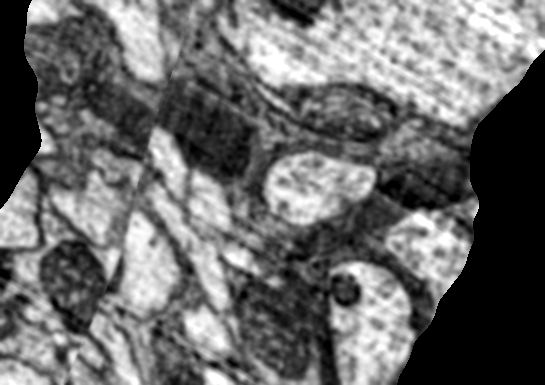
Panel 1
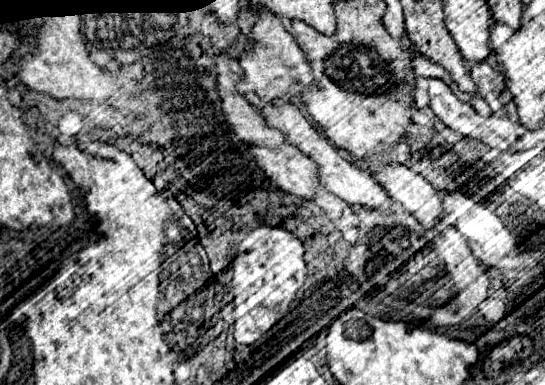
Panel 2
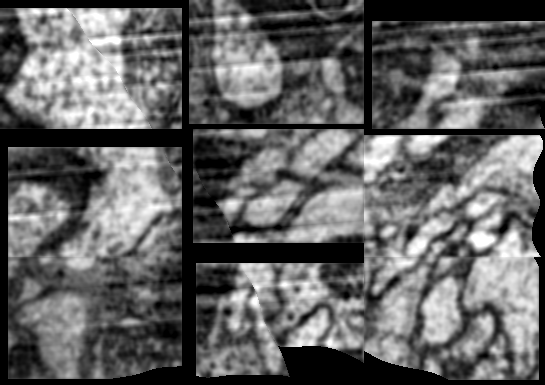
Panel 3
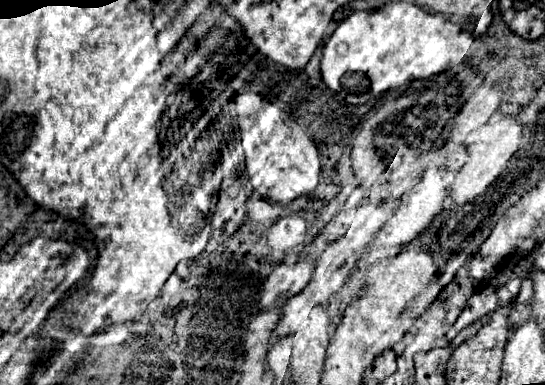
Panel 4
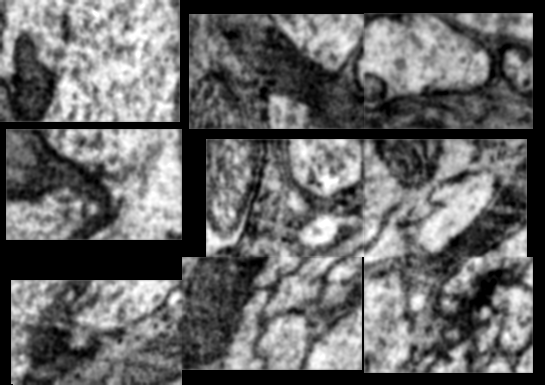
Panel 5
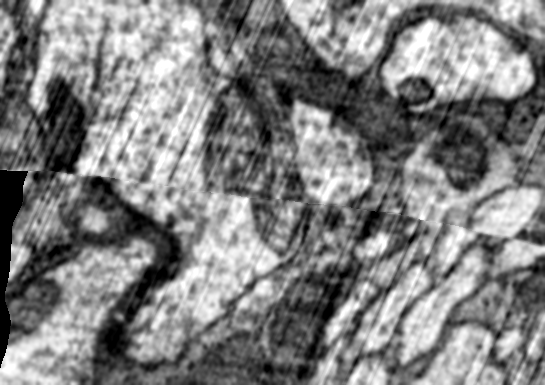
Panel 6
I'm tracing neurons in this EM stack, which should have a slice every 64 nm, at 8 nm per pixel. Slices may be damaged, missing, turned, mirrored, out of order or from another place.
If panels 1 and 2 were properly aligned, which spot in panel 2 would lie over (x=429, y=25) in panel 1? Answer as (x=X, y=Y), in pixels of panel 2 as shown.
(x=87, y=366)

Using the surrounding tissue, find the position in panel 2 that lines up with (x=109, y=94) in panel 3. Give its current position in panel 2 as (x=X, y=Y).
(x=114, y=295)

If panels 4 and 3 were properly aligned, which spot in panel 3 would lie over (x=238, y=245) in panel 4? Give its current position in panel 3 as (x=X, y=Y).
(x=199, y=139)

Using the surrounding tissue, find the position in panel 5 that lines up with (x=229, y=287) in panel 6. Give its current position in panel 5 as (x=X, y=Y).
(x=155, y=286)

